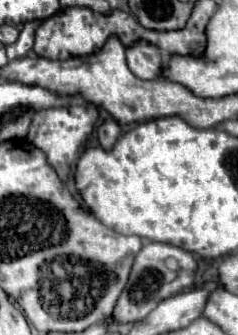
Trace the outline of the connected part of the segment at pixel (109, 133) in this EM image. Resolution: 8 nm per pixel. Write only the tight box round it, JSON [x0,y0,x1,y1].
[97,119,121,149]

